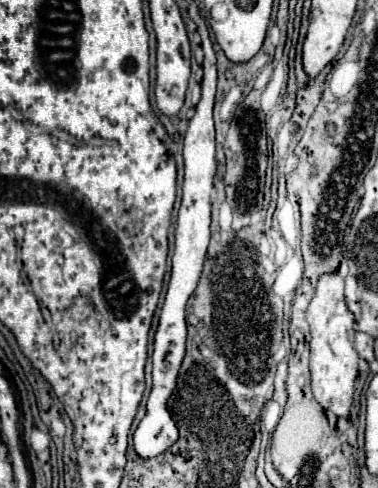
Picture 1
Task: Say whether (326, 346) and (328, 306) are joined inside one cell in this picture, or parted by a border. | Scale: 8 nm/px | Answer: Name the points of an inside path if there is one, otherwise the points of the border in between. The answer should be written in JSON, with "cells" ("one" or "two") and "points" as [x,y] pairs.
{"cells":"one","points":[[325,346],[322,328]]}

